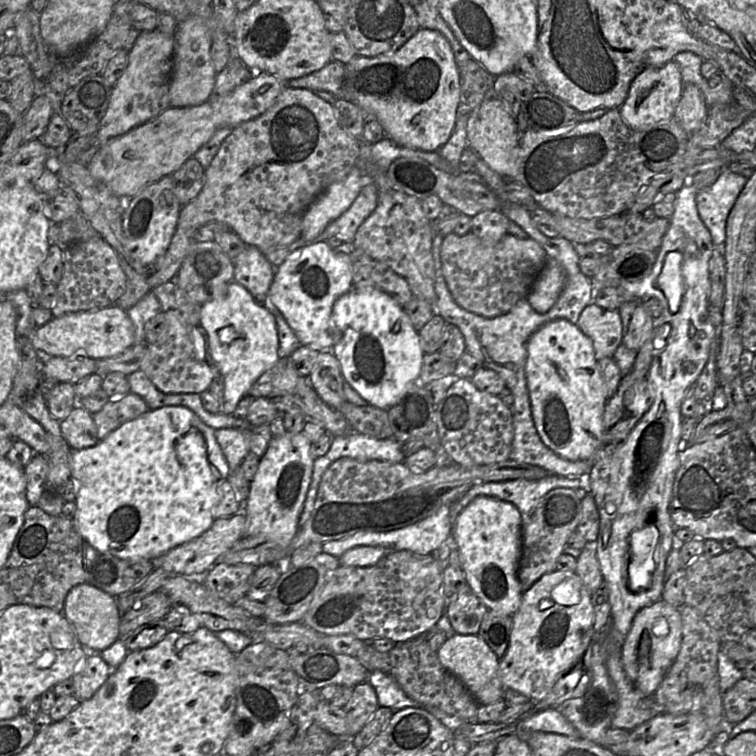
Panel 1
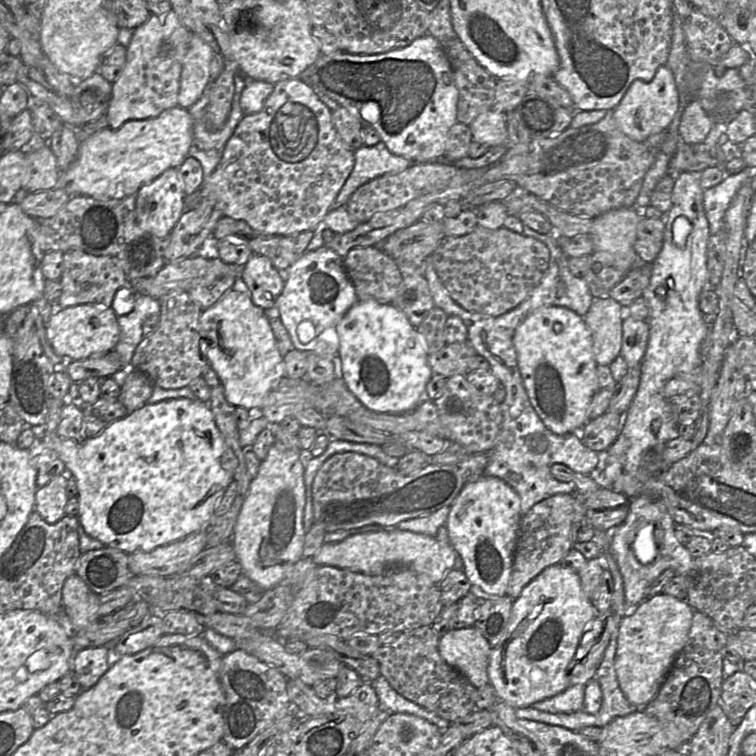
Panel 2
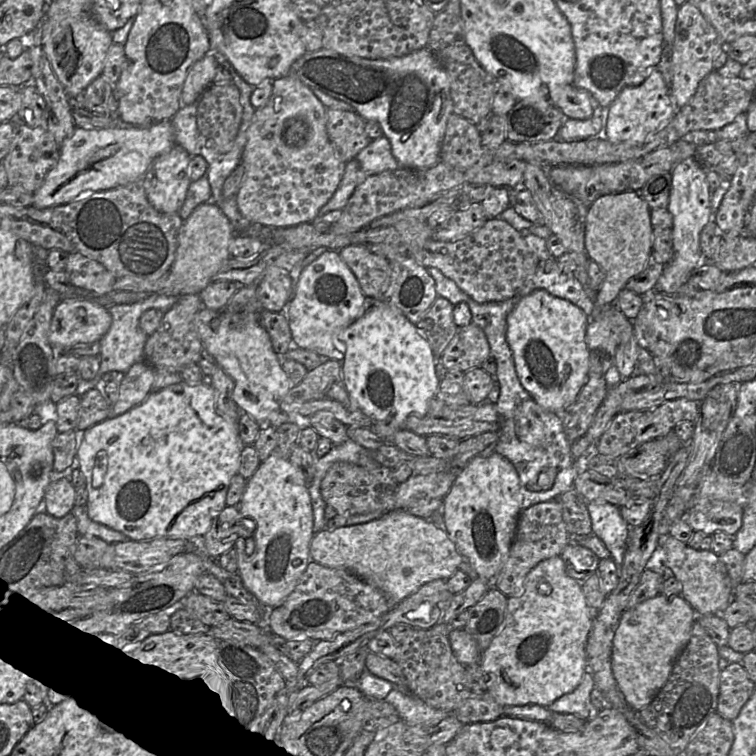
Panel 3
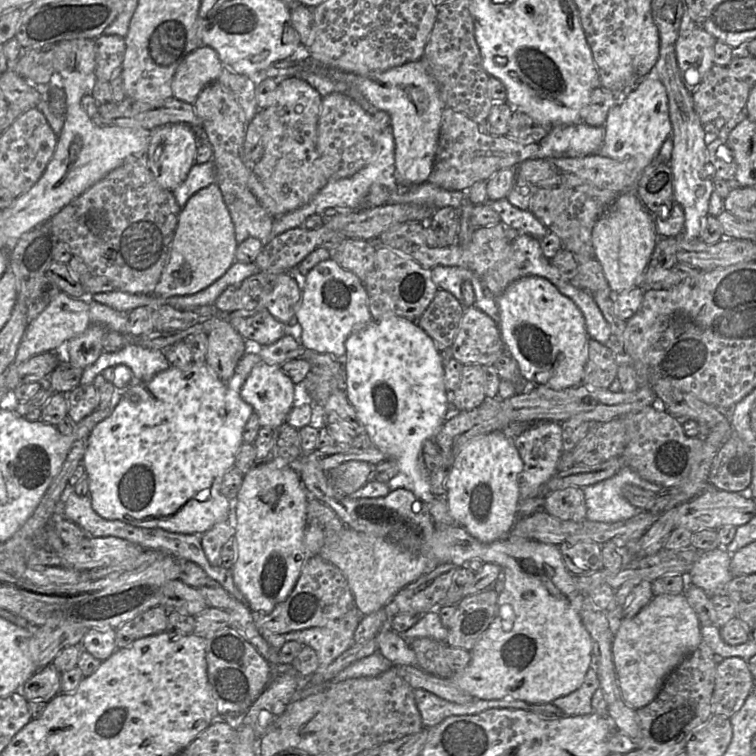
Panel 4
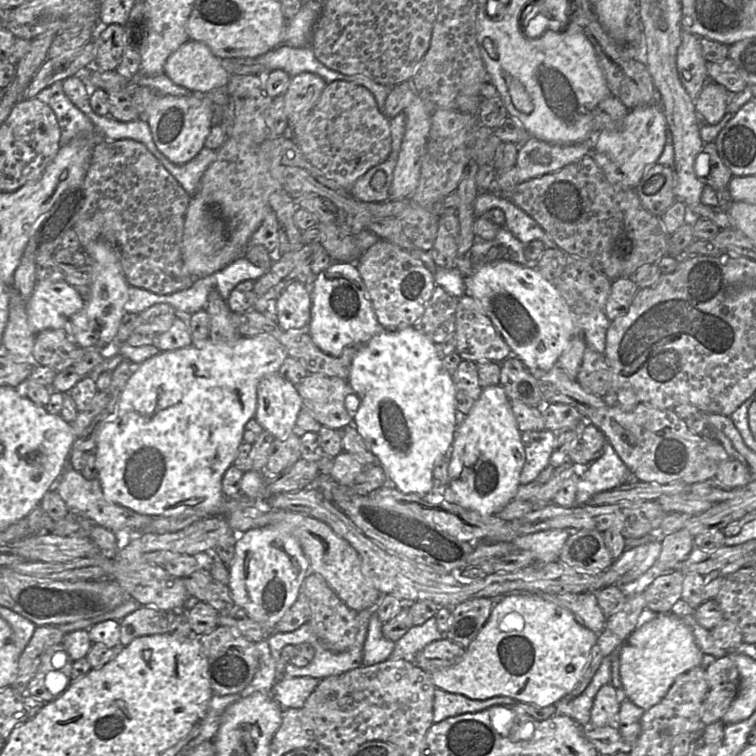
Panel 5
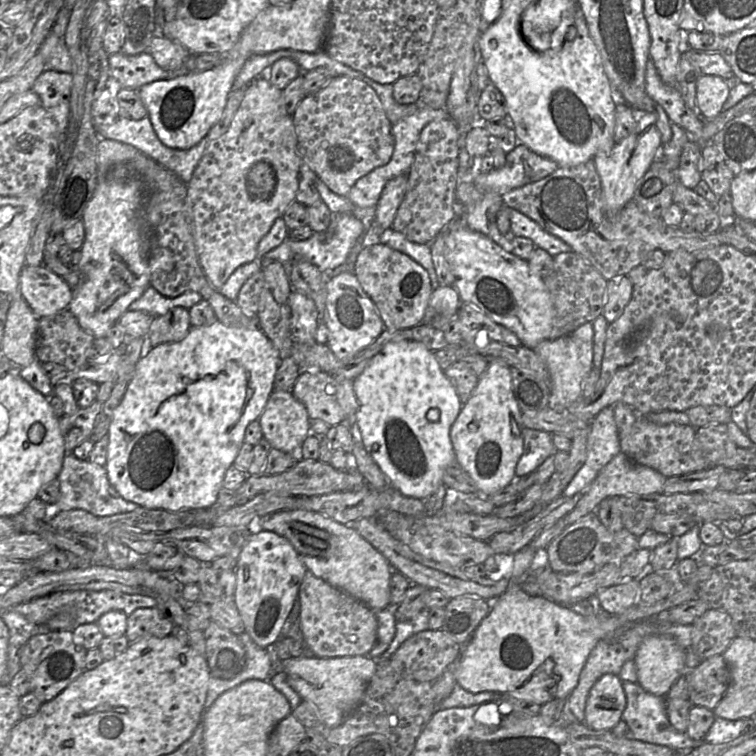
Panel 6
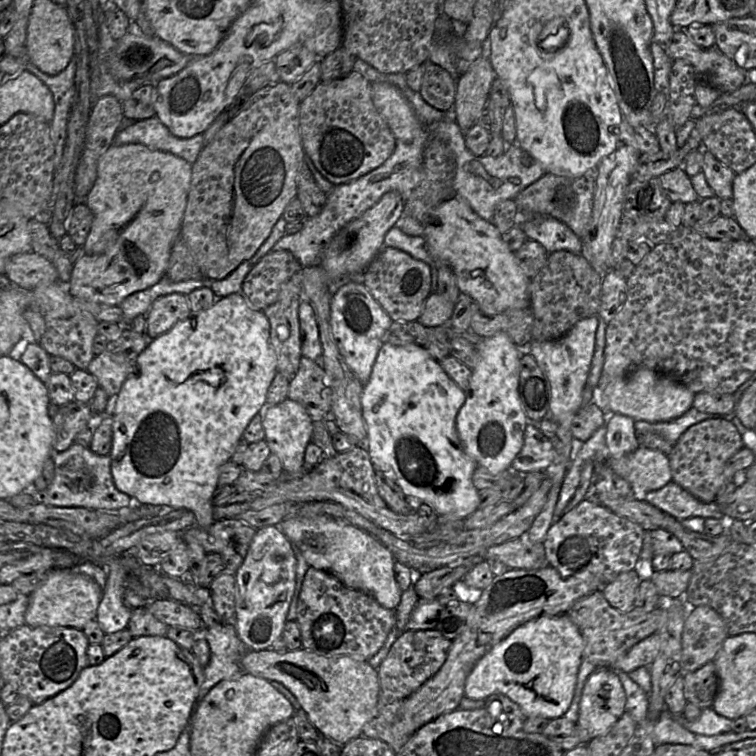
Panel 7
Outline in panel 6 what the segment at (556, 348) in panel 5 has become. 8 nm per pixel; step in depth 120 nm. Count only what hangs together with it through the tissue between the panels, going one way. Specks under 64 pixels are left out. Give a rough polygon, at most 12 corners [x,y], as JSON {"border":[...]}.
{"border":[[464,218],[446,232],[461,302],[534,349],[554,307],[543,278]]}

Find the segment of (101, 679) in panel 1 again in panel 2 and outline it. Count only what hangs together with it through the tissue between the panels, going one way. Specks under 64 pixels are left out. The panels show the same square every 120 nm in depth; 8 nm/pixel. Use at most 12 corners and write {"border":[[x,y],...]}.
{"border":[[106,645],[77,649],[72,669],[83,690],[109,671]]}

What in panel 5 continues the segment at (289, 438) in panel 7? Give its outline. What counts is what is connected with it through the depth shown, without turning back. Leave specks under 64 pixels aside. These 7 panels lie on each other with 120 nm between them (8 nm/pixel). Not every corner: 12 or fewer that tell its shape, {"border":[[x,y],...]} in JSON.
{"border":[[278,373],[257,386],[254,418],[275,438],[297,432],[296,386]]}

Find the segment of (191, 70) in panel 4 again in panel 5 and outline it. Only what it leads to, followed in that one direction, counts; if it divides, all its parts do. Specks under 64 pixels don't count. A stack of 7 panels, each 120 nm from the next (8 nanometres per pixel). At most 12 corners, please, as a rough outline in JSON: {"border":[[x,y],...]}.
{"border":[[195,40],[168,57],[164,73],[199,95],[226,88],[221,59]]}

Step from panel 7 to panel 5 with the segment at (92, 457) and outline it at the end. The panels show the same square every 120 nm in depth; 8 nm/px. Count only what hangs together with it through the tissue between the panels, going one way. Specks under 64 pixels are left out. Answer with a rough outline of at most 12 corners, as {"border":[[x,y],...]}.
{"border":[[70,466],[56,489],[69,509],[96,525],[145,534],[152,516],[108,501],[98,478]]}

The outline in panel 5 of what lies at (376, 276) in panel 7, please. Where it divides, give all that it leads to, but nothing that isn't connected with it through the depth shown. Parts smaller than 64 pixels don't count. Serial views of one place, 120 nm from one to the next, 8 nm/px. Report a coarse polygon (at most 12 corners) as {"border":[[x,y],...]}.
{"border":[[383,240],[355,264],[379,325],[414,327],[436,286]]}

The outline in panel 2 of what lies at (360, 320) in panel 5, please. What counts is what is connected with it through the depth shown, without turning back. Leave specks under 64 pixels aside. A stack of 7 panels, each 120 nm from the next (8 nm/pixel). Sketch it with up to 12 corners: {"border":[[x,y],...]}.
{"border":[[323,246],[285,274],[274,307],[294,348],[334,359],[358,302]]}

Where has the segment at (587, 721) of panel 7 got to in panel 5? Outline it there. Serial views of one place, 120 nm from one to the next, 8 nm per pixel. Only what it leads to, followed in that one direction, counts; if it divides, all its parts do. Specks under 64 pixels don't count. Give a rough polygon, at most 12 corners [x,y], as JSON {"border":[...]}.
{"border":[[611,684],[595,695],[590,723],[616,724],[622,694]]}

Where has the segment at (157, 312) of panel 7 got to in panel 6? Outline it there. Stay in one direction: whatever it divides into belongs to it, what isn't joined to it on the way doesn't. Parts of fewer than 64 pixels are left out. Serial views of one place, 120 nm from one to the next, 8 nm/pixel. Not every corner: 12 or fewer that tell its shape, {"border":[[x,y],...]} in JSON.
{"border":[[188,309],[155,316],[151,345],[183,340],[191,329]]}

